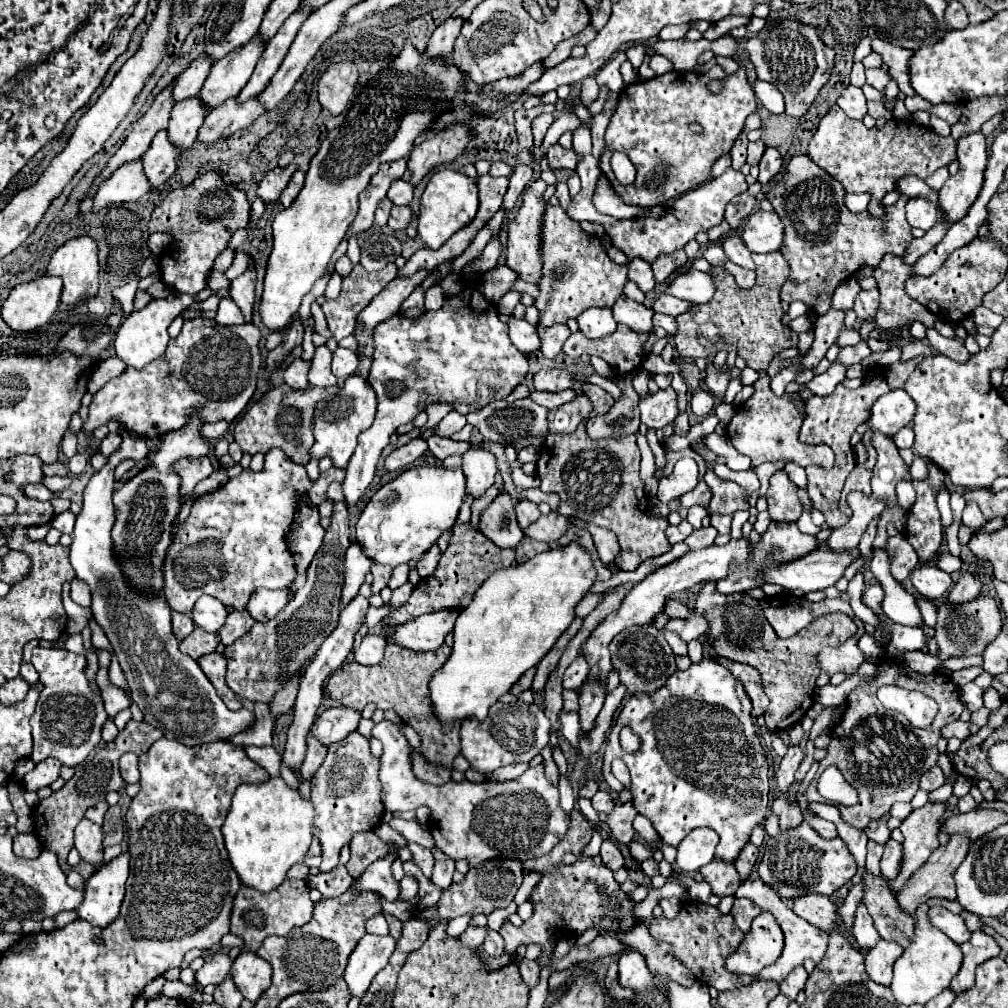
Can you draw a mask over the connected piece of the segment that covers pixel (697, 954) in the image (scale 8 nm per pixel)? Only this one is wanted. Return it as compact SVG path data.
M696 899L684 901L676 919L654 917L650 925L650 933L660 941L670 943L674 947L674 955L694 973L694 977L702 983L716 987L718 991L738 989L754 981L754 977L750 975L734 975L726 969L726 957L738 949L744 935L740 933L738 927L734 927L730 915L722 915L716 907L708 903L702 903Z

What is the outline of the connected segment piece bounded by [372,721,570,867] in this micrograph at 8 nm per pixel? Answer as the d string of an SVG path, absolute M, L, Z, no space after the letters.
M380 721L372 729L372 737L380 739L384 745L384 753L380 757L380 783L382 783L382 803L388 811L411 811L420 806L427 806L432 809L430 815L430 829L432 837L436 841L436 847L446 853L454 861L468 861L468 867L478 867L484 861L504 857L504 859L518 859L518 861L530 861L544 853L550 853L568 833L570 827L570 815L560 807L560 793L554 783L550 783L544 775L544 763L538 763L536 767L530 767L524 775L520 775L514 781L504 783L446 783L446 785L428 785L418 781L412 775L410 757L408 757L408 741L402 735L400 727L390 721Z

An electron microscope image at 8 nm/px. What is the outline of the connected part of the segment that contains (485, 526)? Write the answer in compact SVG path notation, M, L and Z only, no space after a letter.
M508 493L498 495L482 513L482 521L478 529L492 539L498 547L516 549L522 541L524 533L518 527L516 513L514 513L514 501Z

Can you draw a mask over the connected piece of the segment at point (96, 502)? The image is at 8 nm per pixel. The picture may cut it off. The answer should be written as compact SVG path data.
M126 431L122 435L122 445L108 457L106 465L92 475L84 489L82 511L76 517L70 545L70 563L76 571L76 577L90 585L92 615L118 655L120 667L132 689L132 699L144 713L144 721L162 729L166 739L180 739L184 745L194 747L208 741L228 739L248 729L254 715L248 709L230 711L222 703L198 661L182 655L178 649L178 639L170 627L170 607L166 599L160 597L148 601L146 597L136 595L124 583L124 577L116 567L116 559L112 559L110 529L114 525L114 469L124 459L144 459L146 453L146 441L140 435Z

